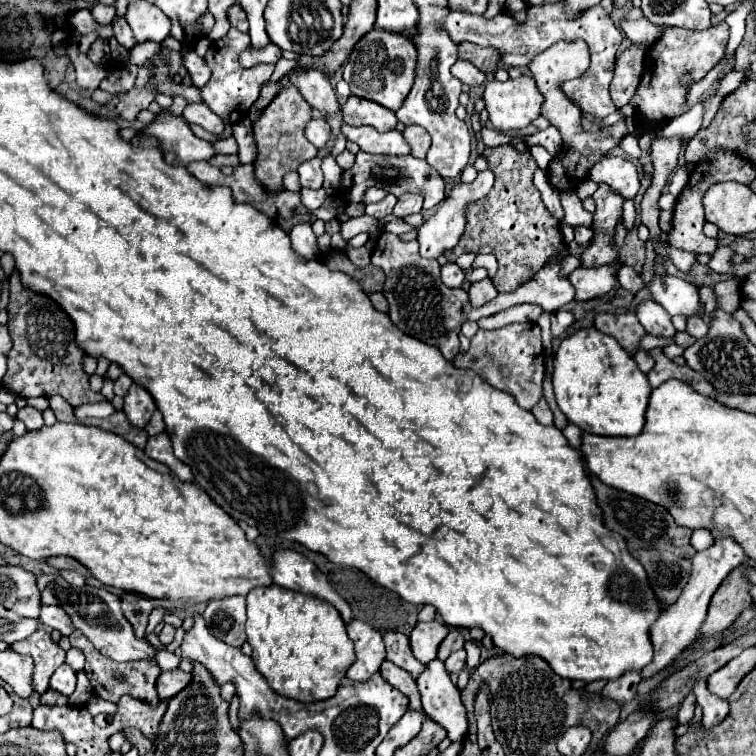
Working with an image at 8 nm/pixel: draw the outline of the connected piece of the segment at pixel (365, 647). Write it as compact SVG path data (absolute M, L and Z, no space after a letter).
M358 619L348 623L346 629L356 645L356 663L348 669L348 677L352 681L368 681L368 677L380 671L380 665L386 659L384 639L376 629Z

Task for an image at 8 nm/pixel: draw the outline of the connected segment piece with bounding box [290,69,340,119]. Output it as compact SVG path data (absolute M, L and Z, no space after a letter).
M300 69L290 75L290 83L300 91L300 95L318 111L326 113L326 119L334 115L340 105L336 101L336 93L322 71L316 69Z

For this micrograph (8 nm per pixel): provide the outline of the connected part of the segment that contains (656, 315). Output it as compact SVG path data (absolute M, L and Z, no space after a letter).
M654 301L640 303L636 317L648 335L654 335L654 337L674 337L676 335L670 315L666 313L664 307L656 305Z

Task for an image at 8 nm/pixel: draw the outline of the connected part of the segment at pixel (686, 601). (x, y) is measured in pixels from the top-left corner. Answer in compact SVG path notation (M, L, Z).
M718 539L710 549L700 551L692 557L692 571L690 571L690 579L686 583L686 587L682 589L678 601L674 605L670 605L660 617L658 621L650 627L650 641L654 647L654 661L648 663L640 675L644 677L654 677L656 673L660 673L660 669L666 669L688 645L692 645L698 637L698 629L702 625L702 621L706 619L706 611L708 611L708 603L712 599L712 595L716 593L716 589L720 587L720 583L724 581L724 577L736 569L738 565L742 565L746 559L742 547L732 539Z

